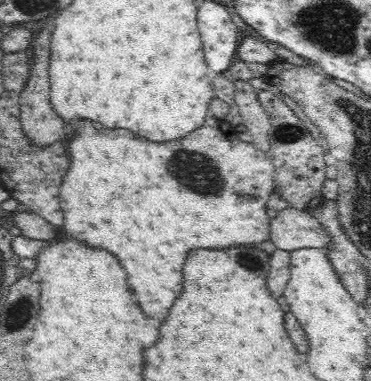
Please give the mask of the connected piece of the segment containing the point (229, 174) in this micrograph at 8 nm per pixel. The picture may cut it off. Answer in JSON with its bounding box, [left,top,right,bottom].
[57,115,276,320]

